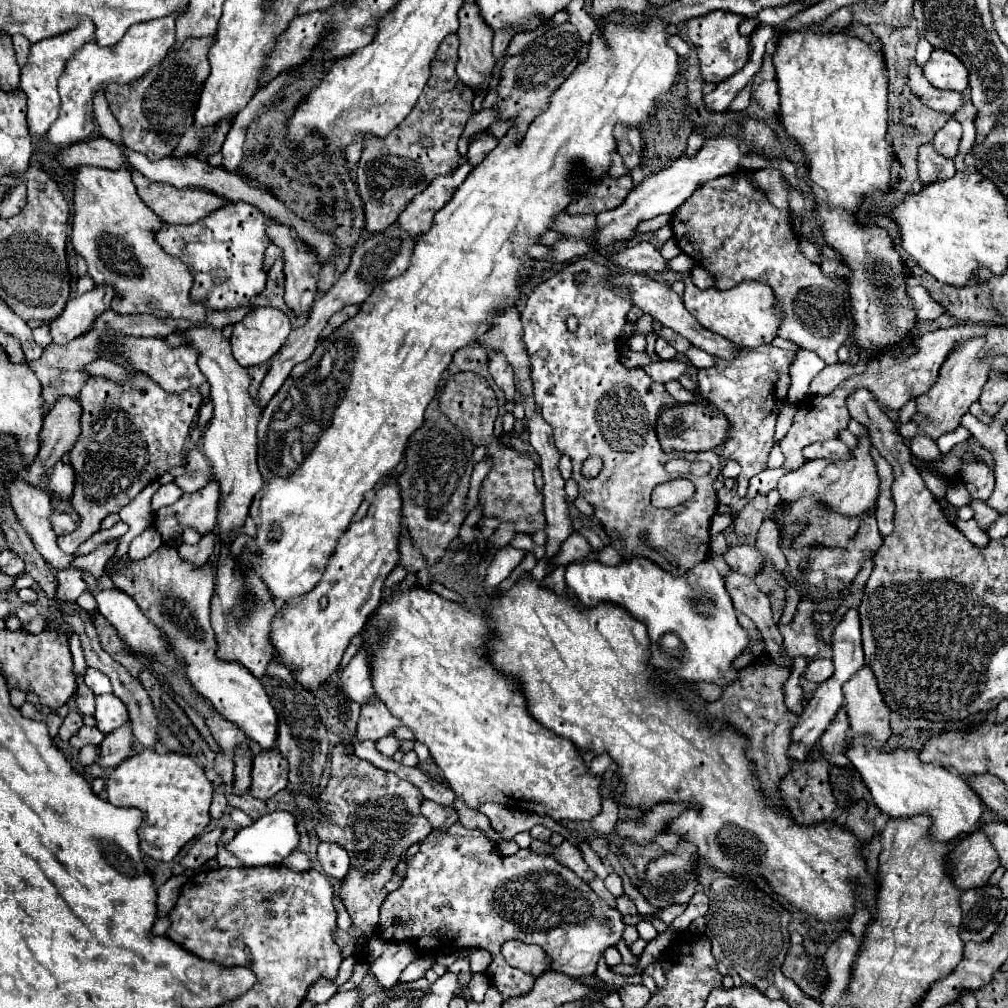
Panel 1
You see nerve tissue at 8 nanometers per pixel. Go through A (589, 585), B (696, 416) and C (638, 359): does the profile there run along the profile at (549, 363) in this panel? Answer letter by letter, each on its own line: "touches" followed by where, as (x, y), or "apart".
A: touches (663, 567)
B: touches (678, 450)
C: touches (627, 365)

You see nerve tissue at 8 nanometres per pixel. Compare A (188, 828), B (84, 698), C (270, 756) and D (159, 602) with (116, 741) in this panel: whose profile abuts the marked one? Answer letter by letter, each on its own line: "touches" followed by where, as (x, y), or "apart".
A: touches (124, 760)
B: apart
C: apart
D: apart

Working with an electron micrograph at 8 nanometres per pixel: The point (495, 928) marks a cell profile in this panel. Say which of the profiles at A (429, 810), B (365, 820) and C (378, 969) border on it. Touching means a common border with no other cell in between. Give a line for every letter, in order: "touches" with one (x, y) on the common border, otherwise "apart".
A: touches (444, 828)
B: touches (379, 908)
C: touches (406, 941)

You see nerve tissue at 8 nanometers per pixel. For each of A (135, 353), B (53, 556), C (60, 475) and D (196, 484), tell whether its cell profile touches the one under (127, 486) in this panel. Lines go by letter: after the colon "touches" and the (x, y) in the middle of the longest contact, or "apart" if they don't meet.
A: touches (160, 385)
B: touches (62, 548)
C: touches (73, 480)
D: touches (185, 456)

